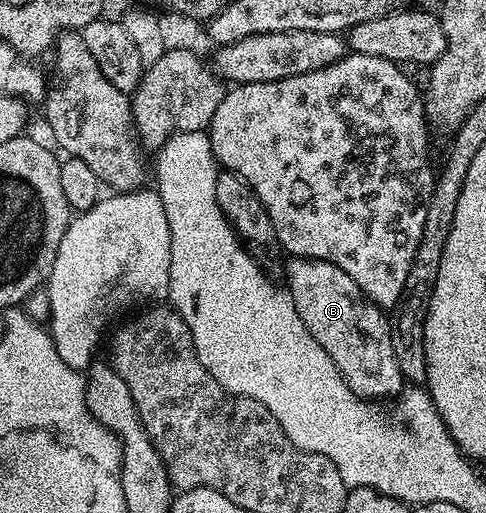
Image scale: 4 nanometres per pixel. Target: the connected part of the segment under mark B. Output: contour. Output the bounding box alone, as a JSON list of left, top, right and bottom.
[283,256,405,401]

